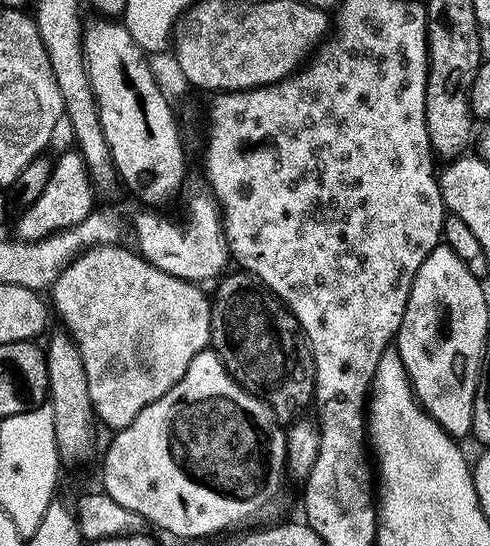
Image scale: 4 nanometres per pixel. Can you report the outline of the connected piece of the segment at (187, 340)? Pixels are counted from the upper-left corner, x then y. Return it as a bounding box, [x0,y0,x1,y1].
[52,244,211,430]

